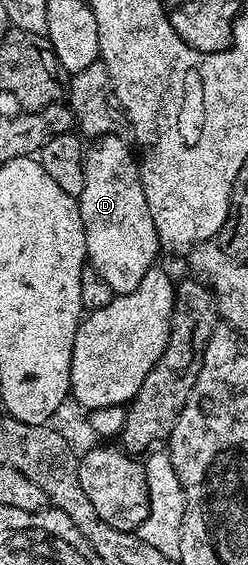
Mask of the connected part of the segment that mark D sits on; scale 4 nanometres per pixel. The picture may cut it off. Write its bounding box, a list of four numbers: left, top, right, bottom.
[79,135,159,295]

